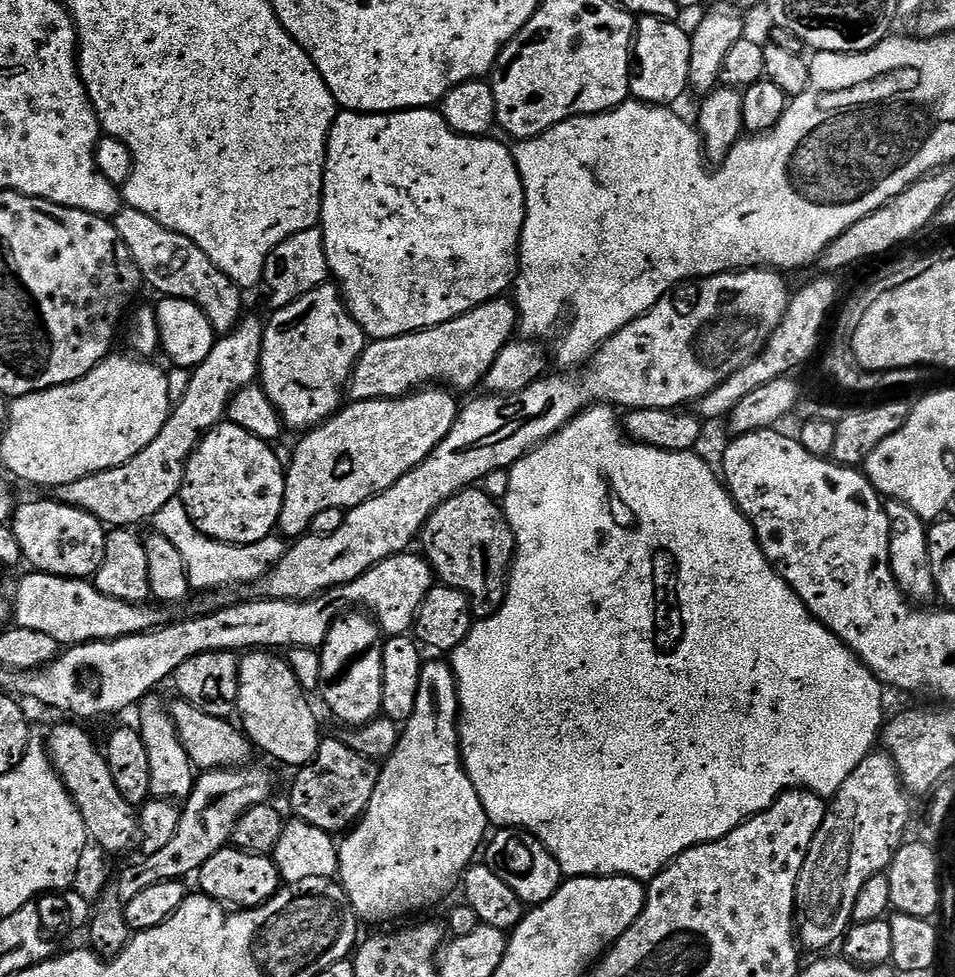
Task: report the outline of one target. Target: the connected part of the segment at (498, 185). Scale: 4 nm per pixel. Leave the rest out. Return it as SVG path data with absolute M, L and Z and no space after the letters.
M409 108L407 112L389 112L387 114L365 114L362 112L341 111L332 124L332 129L328 135L328 157L324 160L324 197L320 203L320 223L319 227L324 230L324 245L326 246L326 258L328 259L328 271L331 279L335 281L340 289L340 295L344 297L344 305L348 312L358 322L358 326L364 328L365 337L372 340L389 340L395 336L405 336L411 332L421 332L423 328L433 328L442 322L450 322L486 302L503 297L504 292L513 287L516 269L520 262L520 235L524 229L524 183L520 177L520 171L516 165L516 158L511 147L499 144L493 138L482 136L463 136L447 124L440 117L439 111L432 108Z

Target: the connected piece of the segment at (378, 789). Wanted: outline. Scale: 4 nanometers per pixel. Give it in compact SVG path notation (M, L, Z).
M432 659L436 660L424 660L414 714L404 721L400 741L379 769L374 794L370 794L370 806L343 837L345 840L338 844L339 883L343 884L344 893L357 917L372 924L384 924L399 916L432 908L455 888L457 891L461 887L464 871L472 867L490 832L488 815L460 755L460 699L456 690L456 675L452 673L452 665L447 659Z

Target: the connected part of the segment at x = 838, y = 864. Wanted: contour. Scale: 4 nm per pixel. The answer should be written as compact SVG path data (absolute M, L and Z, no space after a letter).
M876 750L869 754L859 766L842 782L842 786L831 797L824 813L824 821L810 842L806 862L802 862L802 874L798 874L796 887L796 935L805 949L813 948L820 954L823 948L831 944L839 945L854 921L854 902L862 891L862 886L870 878L887 873L896 852L905 843L904 831L908 828L908 799L904 783L900 781L900 771L892 757L883 751Z

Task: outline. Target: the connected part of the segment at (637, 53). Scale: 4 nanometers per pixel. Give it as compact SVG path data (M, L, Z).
M641 16L638 20L638 27L634 37L634 63L632 74L628 77L628 91L631 99L639 100L642 104L653 106L672 106L675 100L684 96L684 91L689 91L690 85L690 42L691 35L680 29L681 25L674 20L663 20L662 18L650 18Z

